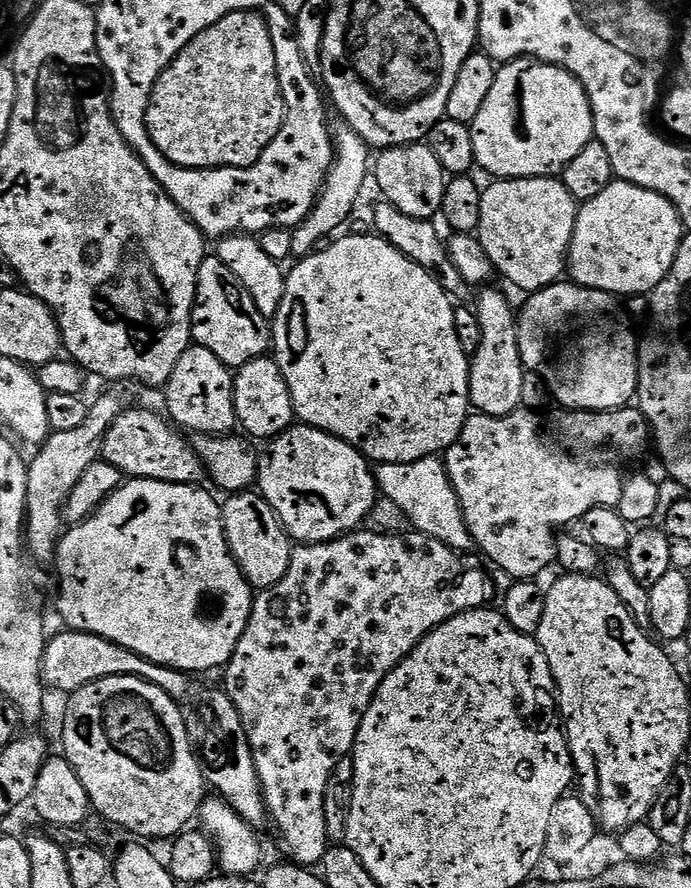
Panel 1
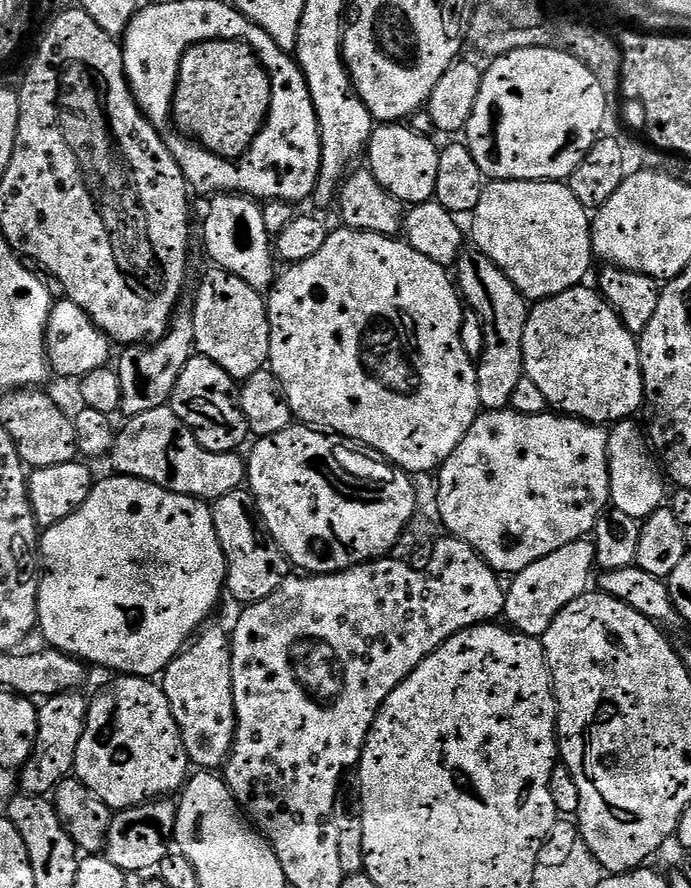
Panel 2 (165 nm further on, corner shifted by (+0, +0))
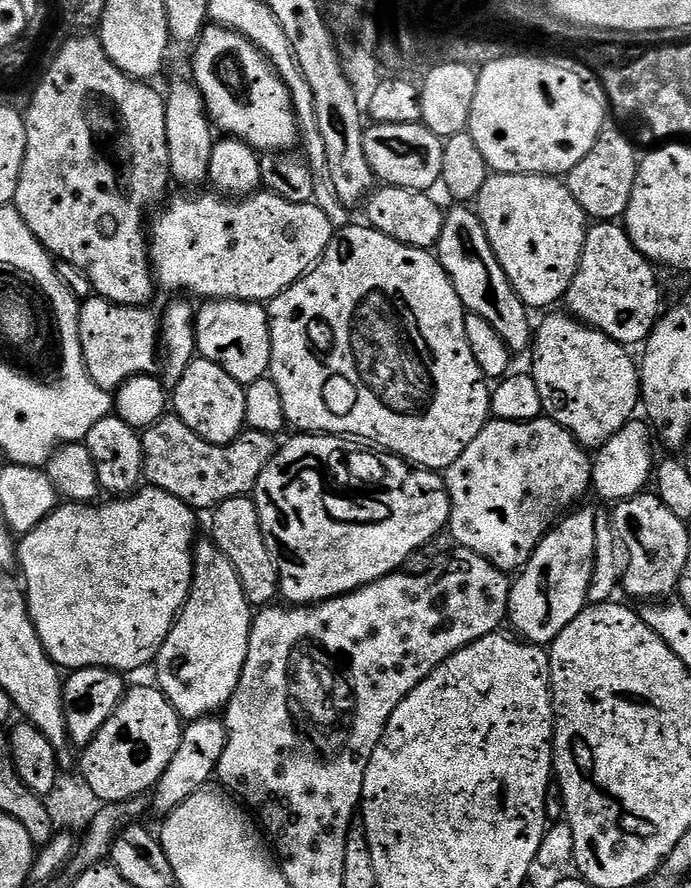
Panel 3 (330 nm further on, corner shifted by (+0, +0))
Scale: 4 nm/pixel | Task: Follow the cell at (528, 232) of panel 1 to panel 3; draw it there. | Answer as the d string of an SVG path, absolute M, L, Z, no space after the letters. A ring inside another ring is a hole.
M501 172L489 175L486 186L476 195L474 211L480 217L482 226L490 238L490 246L508 275L508 281L524 299L529 309L548 308L565 299L568 287L580 265L582 250L586 242L586 234L590 221L584 215L582 206L574 202L574 194L570 194L567 183L555 176L523 176Z

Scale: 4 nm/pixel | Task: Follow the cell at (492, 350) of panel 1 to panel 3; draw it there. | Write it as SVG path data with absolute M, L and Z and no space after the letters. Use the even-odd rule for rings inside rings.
M456 206L444 217L444 229L440 235L438 245L438 259L440 265L448 272L452 285L458 290L460 300L468 312L476 312L512 349L513 353L529 351L534 340L534 324L528 321L530 309L524 299L512 289L508 275L502 270L494 250L490 246L490 238L482 226L480 217L468 206Z

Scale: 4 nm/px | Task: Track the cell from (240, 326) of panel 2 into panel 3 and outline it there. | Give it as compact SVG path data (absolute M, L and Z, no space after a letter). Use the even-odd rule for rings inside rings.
M210 300L199 305L196 313L196 351L214 362L245 386L265 379L272 367L272 335L268 309L250 300Z

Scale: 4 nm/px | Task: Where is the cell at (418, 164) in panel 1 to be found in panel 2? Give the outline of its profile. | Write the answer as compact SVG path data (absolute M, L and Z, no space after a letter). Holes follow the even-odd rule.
M384 122L376 126L372 132L366 149L367 167L405 206L427 204L436 195L438 182L438 158L440 148L432 145L427 136L418 134L407 123Z

